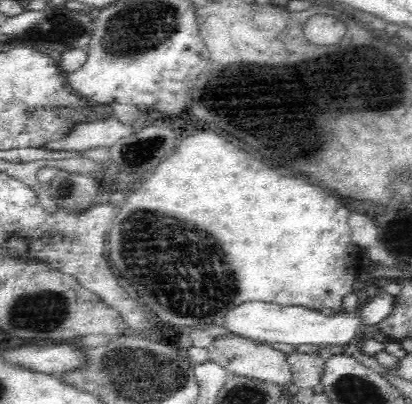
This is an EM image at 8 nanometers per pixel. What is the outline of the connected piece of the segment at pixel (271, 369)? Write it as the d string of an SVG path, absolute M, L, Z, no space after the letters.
M220 335L213 339L212 343L207 347L209 359L226 367L228 372L233 375L240 375L248 378L262 379L268 383L278 385L290 385L292 382L292 366L288 361L286 353L270 347L264 342L242 338L238 335Z

